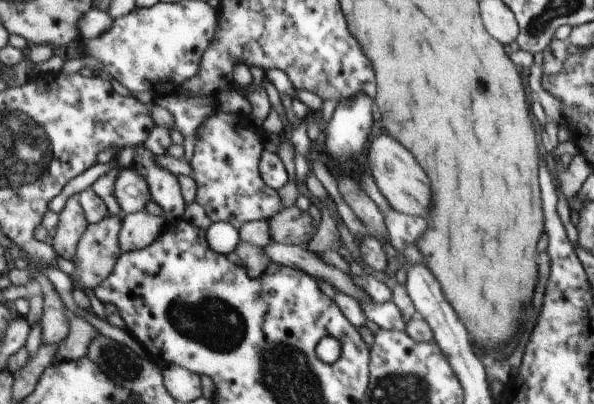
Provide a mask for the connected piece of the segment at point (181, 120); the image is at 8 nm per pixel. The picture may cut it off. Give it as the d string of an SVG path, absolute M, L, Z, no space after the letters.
M159 96L153 99L159 105L169 111L174 117L174 125L183 137L183 158L188 162L193 156L195 144L195 132L205 116L212 114L210 101L205 96L187 97L180 102L171 99L170 96Z

